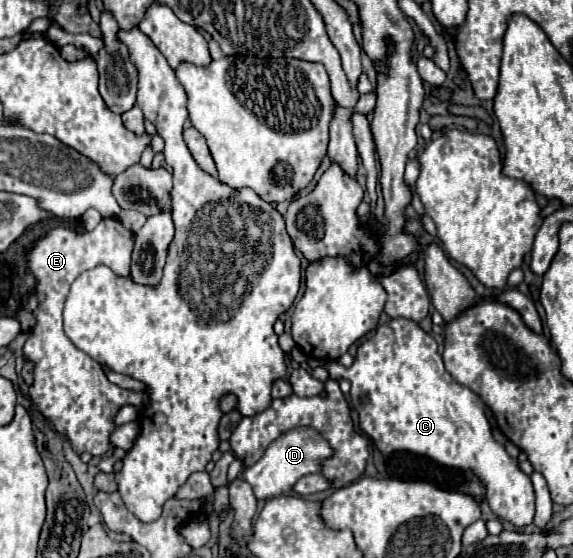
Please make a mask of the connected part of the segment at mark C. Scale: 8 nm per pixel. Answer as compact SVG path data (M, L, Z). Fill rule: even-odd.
M391 319L389 323L379 325L377 333L359 347L355 363L351 367L343 367L339 361L329 361L325 363L325 369L335 379L351 381L351 403L359 413L361 429L383 453L411 451L447 467L469 469L485 483L487 503L501 521L509 521L515 527L525 527L533 523L535 491L529 475L525 475L519 469L517 459L509 457L505 447L493 439L489 421L485 417L485 403L477 393L457 383L445 371L443 359L437 353L437 341L427 335L417 323L409 319Z

